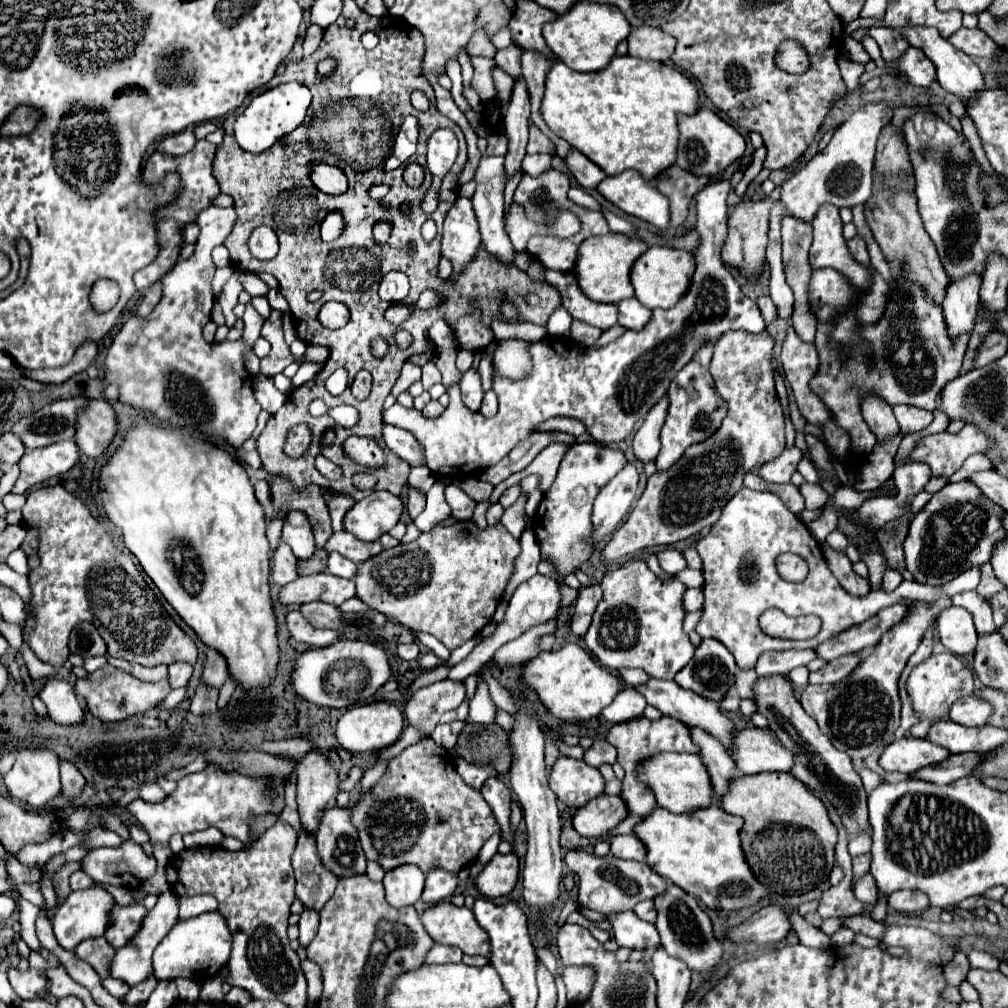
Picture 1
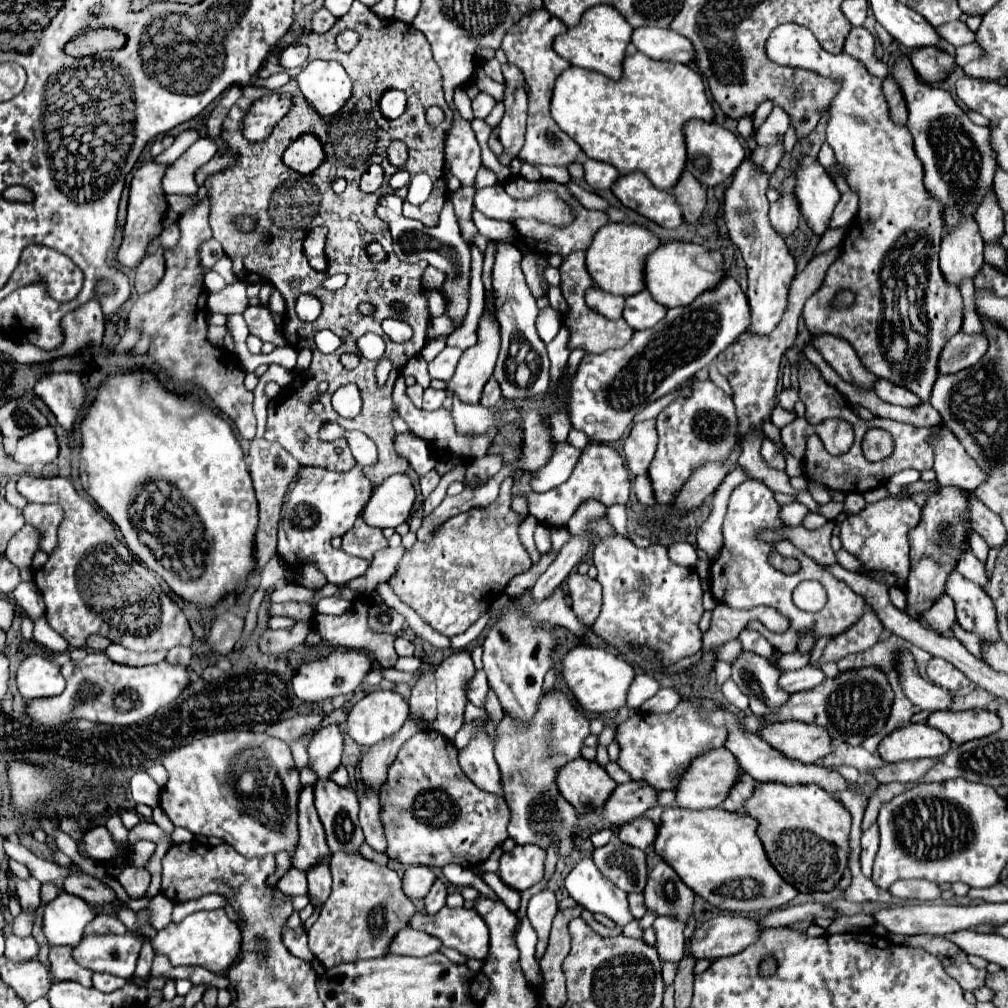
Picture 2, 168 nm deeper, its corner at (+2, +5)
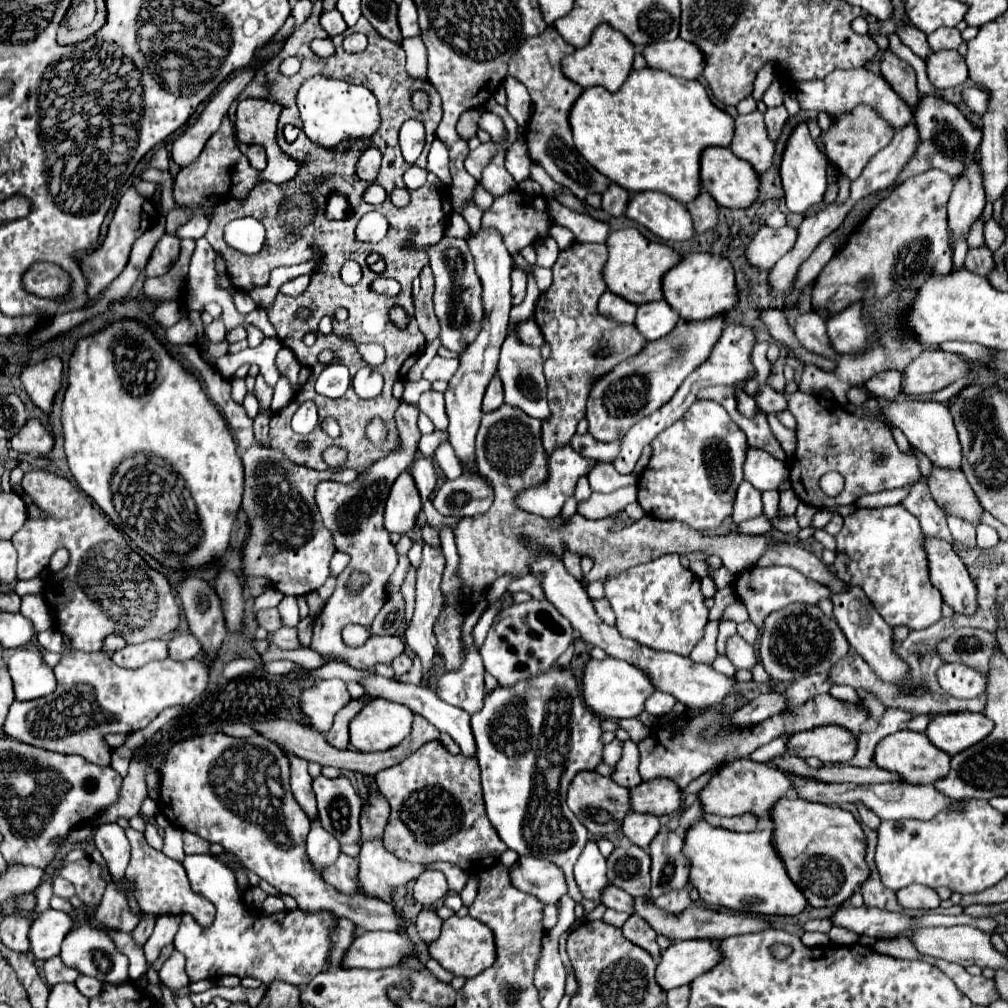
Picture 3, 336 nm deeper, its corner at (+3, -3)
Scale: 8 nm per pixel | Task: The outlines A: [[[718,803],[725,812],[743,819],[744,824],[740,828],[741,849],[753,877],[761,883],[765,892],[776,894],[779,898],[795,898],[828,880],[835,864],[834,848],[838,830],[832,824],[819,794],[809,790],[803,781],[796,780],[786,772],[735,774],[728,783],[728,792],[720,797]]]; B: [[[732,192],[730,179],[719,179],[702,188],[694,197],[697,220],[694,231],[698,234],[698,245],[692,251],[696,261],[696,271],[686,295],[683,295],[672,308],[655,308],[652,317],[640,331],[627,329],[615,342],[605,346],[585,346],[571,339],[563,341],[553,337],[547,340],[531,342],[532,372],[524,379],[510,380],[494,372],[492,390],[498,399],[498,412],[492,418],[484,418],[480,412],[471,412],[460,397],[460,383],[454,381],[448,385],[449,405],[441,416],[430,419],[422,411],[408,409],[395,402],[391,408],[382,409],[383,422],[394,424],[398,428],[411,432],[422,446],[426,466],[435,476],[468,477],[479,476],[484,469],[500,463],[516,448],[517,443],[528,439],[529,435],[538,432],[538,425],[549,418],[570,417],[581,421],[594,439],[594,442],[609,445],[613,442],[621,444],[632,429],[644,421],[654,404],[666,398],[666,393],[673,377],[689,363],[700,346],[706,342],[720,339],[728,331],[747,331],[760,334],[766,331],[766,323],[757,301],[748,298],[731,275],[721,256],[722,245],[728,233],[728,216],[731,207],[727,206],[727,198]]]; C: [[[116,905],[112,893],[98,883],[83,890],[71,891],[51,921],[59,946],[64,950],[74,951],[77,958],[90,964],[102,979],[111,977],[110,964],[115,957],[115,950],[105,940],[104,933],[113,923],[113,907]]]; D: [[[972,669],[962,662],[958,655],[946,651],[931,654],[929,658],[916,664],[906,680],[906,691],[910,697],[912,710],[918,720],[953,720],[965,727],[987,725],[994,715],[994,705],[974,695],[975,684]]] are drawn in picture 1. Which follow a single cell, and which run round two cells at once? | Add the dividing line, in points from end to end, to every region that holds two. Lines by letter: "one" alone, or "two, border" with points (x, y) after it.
A: one
B: one
C: two, border (103, 937), (97, 936), (83, 939), (74, 948), (75, 951)
D: two, border (973, 695), (961, 697), (949, 709), (948, 719)

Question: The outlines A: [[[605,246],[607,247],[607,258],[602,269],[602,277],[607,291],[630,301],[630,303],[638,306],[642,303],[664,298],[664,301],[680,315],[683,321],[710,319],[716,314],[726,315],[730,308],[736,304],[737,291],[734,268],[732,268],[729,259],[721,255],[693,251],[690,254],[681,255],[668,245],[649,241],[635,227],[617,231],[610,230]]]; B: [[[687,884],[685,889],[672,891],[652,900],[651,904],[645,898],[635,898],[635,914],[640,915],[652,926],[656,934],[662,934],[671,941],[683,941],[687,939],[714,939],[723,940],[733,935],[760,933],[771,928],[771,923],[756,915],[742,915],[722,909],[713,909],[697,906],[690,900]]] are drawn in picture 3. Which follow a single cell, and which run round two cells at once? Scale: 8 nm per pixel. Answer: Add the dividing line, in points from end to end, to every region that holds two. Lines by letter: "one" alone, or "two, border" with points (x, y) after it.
A: two, border (682, 255), (661, 278), (663, 297)
B: two, border (652, 902), (670, 913), (680, 913), (692, 904)

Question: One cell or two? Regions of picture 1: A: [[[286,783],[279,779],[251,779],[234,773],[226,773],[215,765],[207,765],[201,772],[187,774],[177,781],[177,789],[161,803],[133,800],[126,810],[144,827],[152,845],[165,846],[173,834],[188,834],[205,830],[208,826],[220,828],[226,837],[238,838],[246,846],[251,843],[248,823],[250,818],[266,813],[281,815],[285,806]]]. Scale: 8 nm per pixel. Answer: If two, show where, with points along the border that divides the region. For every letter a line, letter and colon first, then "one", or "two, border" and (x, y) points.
A: one

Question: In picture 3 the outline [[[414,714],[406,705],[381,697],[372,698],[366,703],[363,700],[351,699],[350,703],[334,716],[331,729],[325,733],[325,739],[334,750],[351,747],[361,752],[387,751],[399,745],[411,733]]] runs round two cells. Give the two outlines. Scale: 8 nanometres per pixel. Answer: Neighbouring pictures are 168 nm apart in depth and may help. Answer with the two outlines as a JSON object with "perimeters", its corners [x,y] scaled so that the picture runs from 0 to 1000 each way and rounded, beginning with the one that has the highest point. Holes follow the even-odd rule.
{"perimeters":[[[[378,691],[363,696],[355,709],[348,713],[346,720],[346,738],[350,744],[358,746],[384,745],[408,727],[411,706],[403,699],[385,695]]],[[[348,693],[340,703],[331,710],[329,721],[322,727],[323,736],[331,741],[331,744],[342,744],[346,738],[346,720],[348,713],[355,709],[362,697],[360,694]]]]}

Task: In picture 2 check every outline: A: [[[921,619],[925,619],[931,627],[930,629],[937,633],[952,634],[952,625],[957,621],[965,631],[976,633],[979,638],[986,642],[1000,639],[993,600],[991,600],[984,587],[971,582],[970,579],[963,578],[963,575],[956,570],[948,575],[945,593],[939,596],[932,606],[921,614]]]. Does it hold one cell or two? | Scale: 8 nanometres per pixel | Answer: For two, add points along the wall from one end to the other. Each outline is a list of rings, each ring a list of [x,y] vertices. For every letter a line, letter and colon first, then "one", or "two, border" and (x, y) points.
A: two, border (946, 592), (954, 603), (956, 620)

